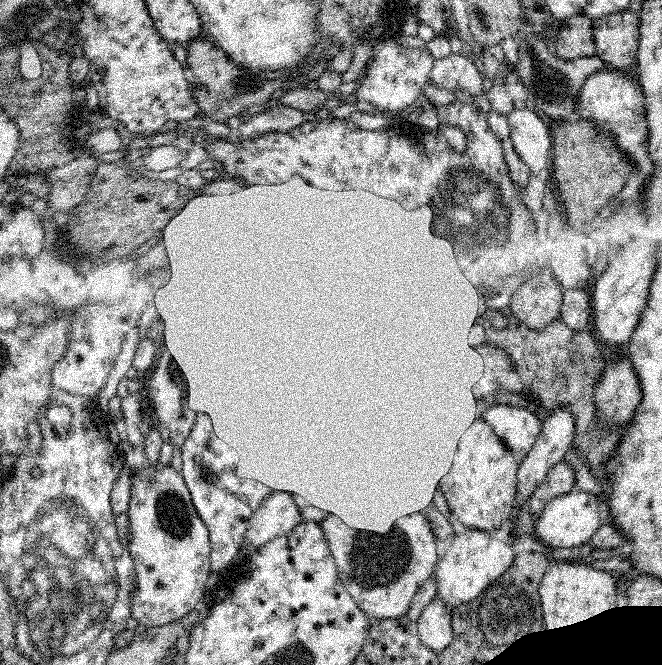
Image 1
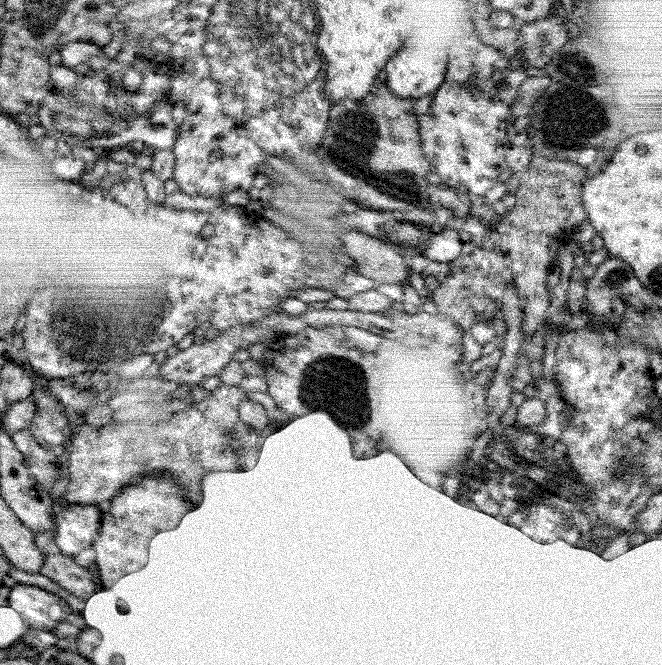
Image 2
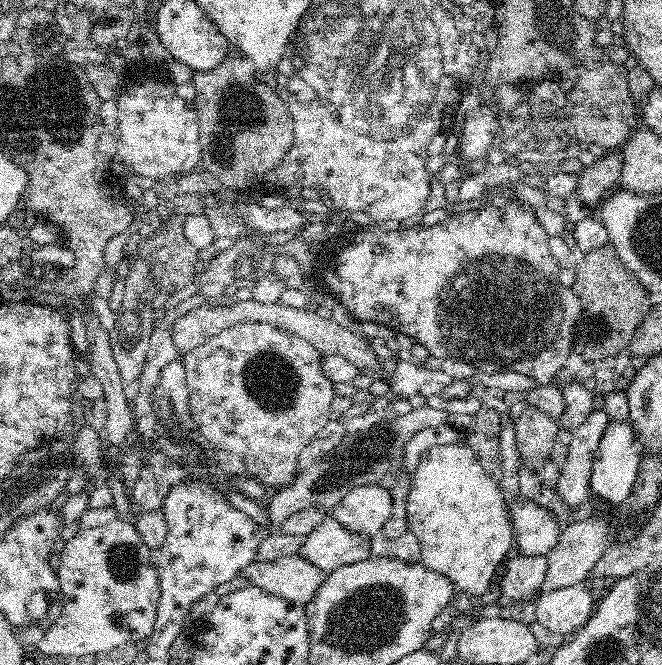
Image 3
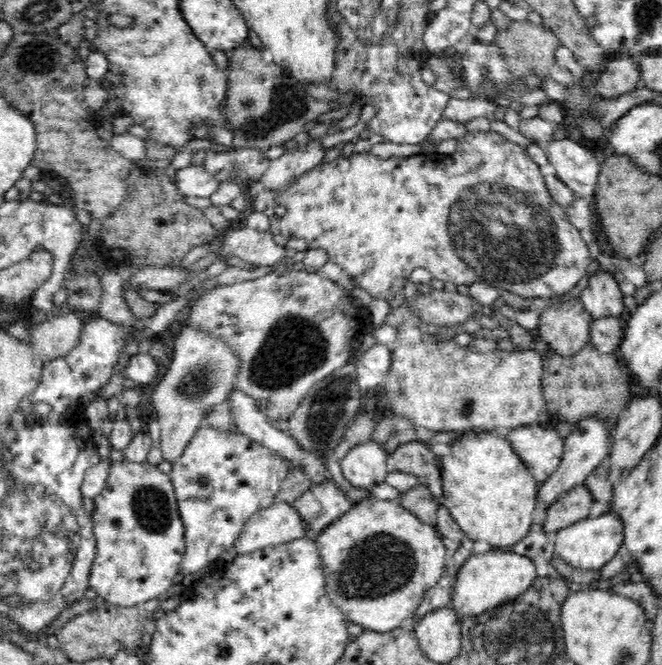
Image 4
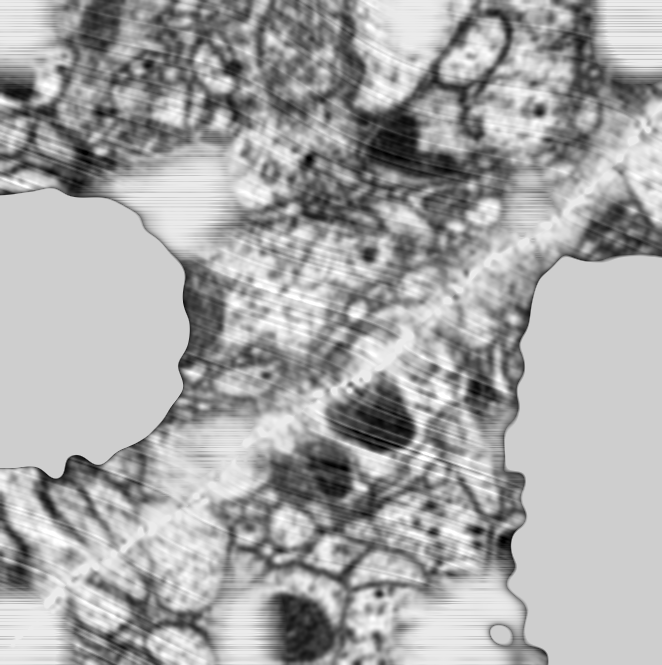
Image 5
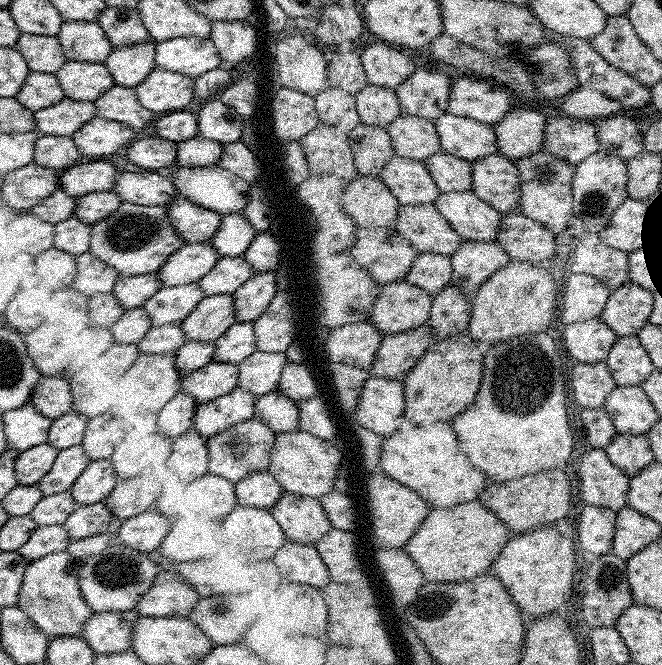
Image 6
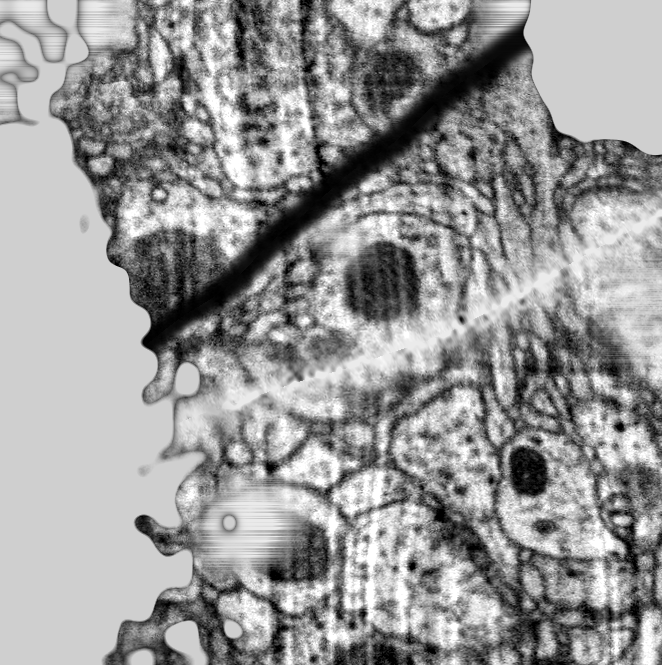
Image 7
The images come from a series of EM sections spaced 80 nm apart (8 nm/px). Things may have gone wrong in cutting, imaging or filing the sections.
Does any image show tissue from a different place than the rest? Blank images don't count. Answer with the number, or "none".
6

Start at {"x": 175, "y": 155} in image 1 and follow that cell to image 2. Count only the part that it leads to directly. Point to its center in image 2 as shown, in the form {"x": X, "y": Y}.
{"x": 446, "y": 245}

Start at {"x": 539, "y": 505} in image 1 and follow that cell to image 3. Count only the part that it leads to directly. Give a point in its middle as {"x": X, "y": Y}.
{"x": 523, "y": 576}

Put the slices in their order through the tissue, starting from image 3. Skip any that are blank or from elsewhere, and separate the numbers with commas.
3, 7, 2, 5, 4, 1

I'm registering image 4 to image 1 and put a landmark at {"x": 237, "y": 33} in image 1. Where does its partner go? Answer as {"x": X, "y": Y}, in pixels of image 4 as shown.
{"x": 288, "y": 50}

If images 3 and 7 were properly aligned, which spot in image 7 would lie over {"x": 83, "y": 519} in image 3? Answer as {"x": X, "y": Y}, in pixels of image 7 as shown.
{"x": 566, "y": 431}

